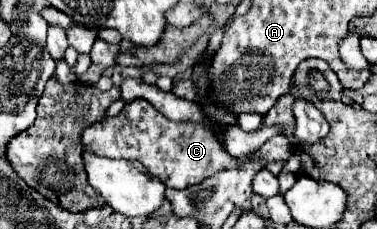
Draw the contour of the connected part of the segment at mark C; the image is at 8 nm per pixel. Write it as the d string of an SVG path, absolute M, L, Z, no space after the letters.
M135 99L123 107L115 117L107 117L87 127L81 135L83 151L109 157L139 161L151 175L159 177L165 187L185 189L196 185L216 172L238 164L238 158L229 155L207 127L195 123L175 123L163 117L149 101Z

